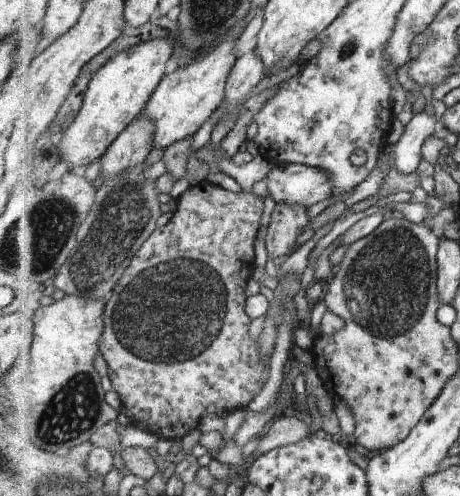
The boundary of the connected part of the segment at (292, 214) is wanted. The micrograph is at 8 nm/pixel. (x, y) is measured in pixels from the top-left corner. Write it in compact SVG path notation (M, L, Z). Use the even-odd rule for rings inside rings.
M276 203L267 228L267 249L271 259L290 256L299 246L298 238L310 224L308 206Z

